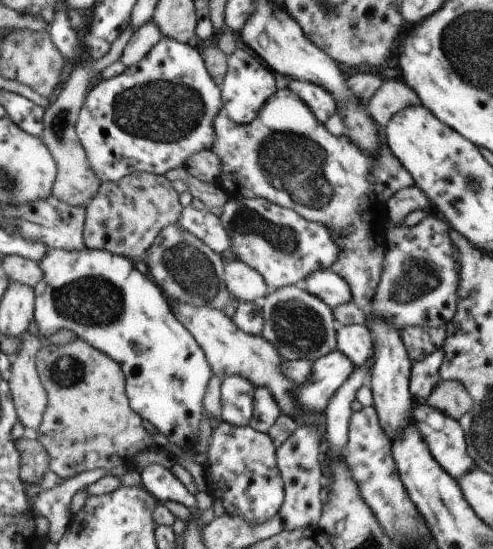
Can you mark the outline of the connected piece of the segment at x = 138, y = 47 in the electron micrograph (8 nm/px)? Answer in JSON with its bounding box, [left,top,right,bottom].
[120,20,167,67]

